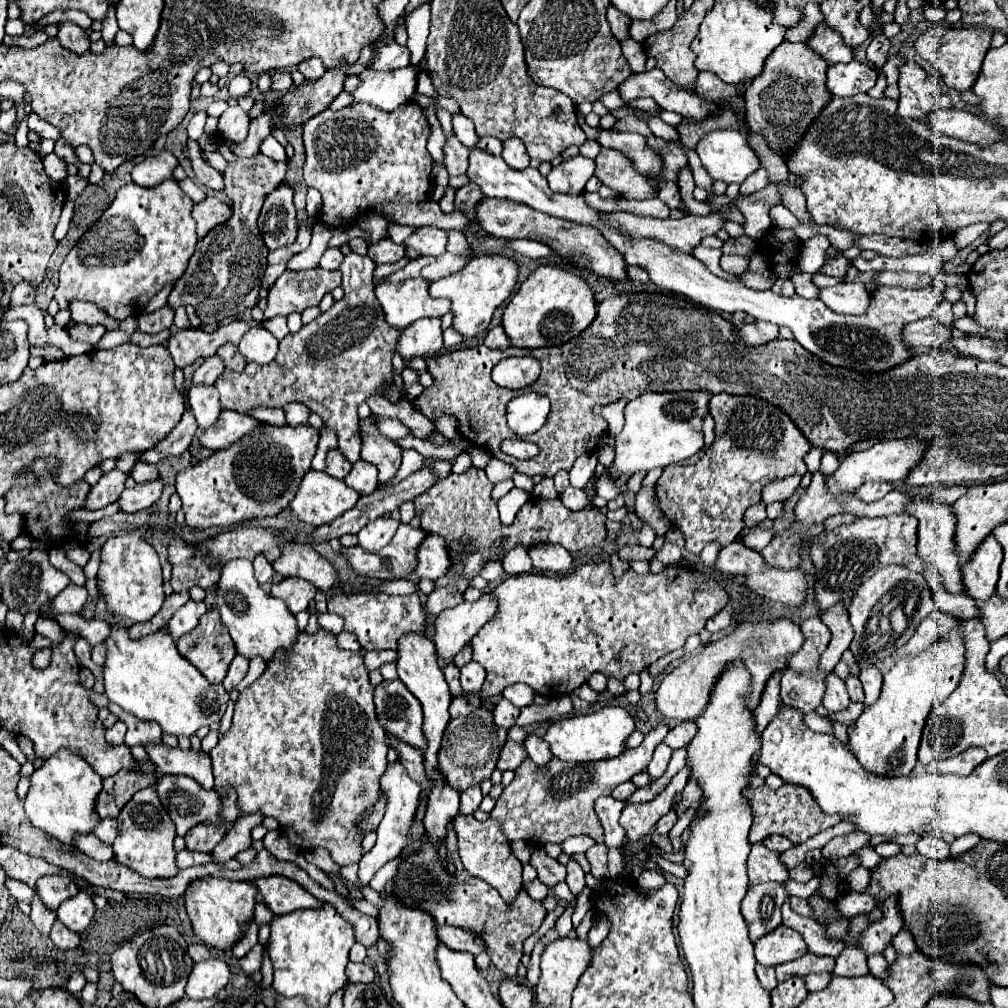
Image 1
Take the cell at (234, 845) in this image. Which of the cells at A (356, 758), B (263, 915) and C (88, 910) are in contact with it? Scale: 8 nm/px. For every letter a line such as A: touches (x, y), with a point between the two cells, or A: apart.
A: touches (253, 812)
B: apart
C: apart

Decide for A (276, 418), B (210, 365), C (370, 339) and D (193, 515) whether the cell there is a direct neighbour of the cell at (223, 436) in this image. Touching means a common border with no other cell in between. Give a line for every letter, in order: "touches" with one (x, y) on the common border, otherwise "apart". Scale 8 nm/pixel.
A: touches (256, 418)
B: apart
C: touches (235, 411)
D: touches (239, 439)

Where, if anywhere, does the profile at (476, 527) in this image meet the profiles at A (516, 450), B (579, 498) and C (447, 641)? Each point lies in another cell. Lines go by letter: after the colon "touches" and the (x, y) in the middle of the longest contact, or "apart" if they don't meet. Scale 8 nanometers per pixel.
A: apart
B: touches (569, 508)
C: touches (450, 607)

